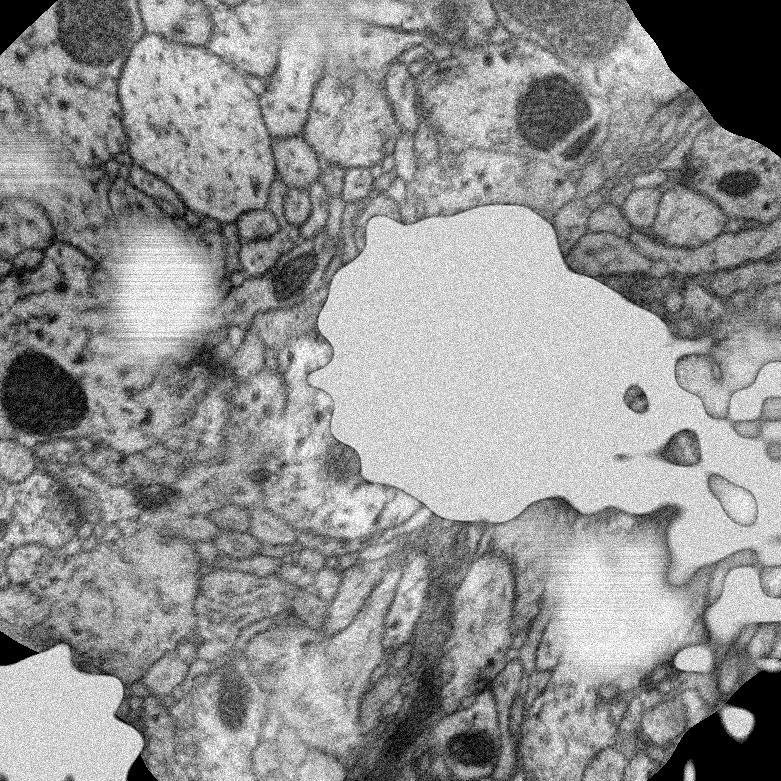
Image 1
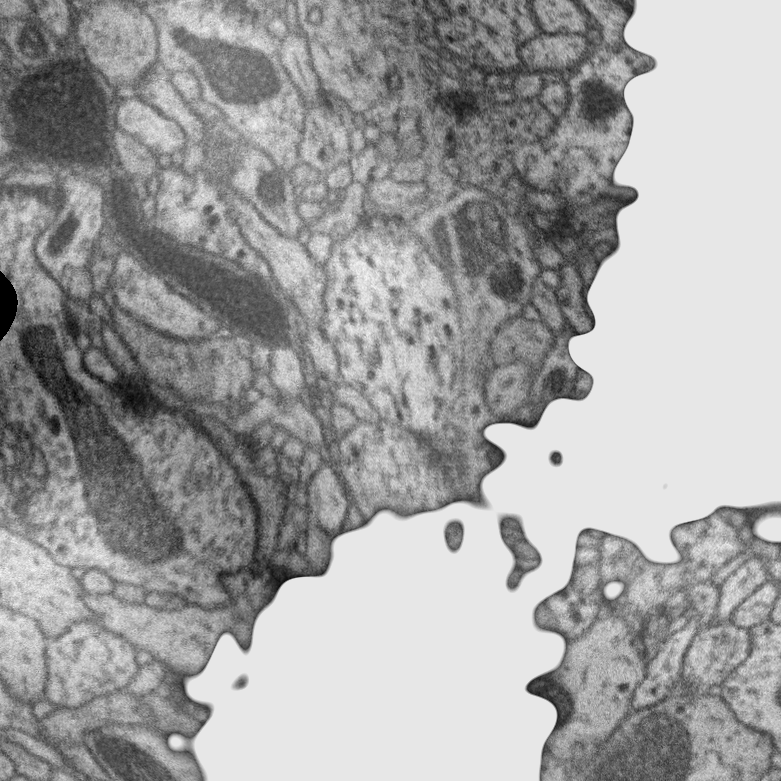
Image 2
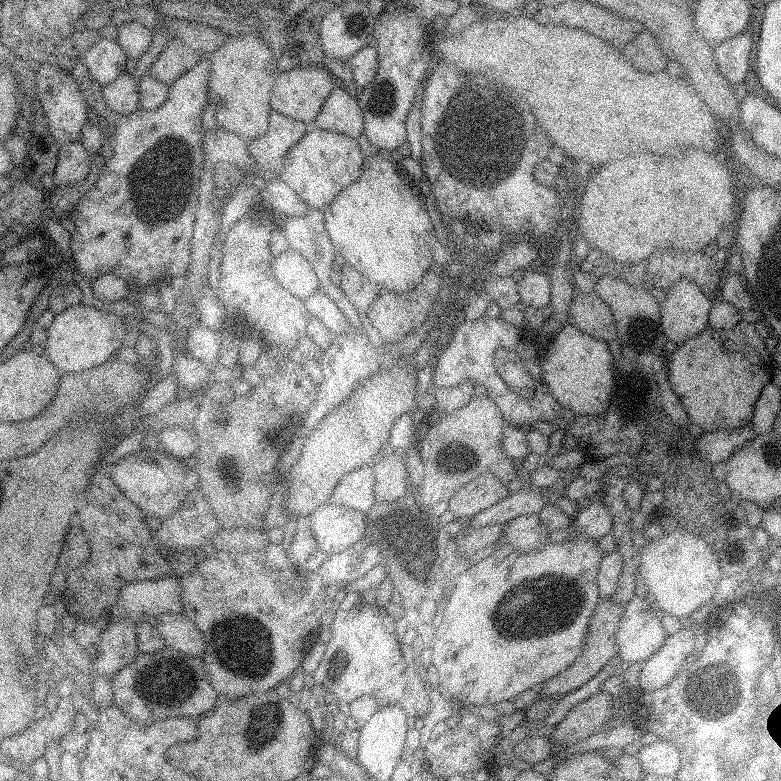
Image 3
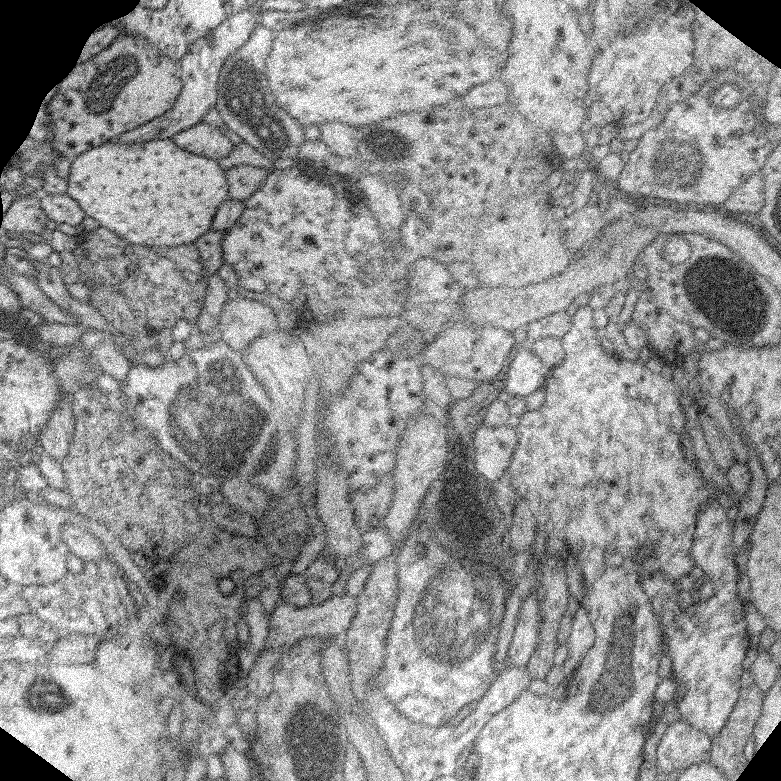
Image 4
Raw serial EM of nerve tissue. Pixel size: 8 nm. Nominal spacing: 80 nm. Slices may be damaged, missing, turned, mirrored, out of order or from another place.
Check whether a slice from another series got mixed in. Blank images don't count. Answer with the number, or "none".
3

